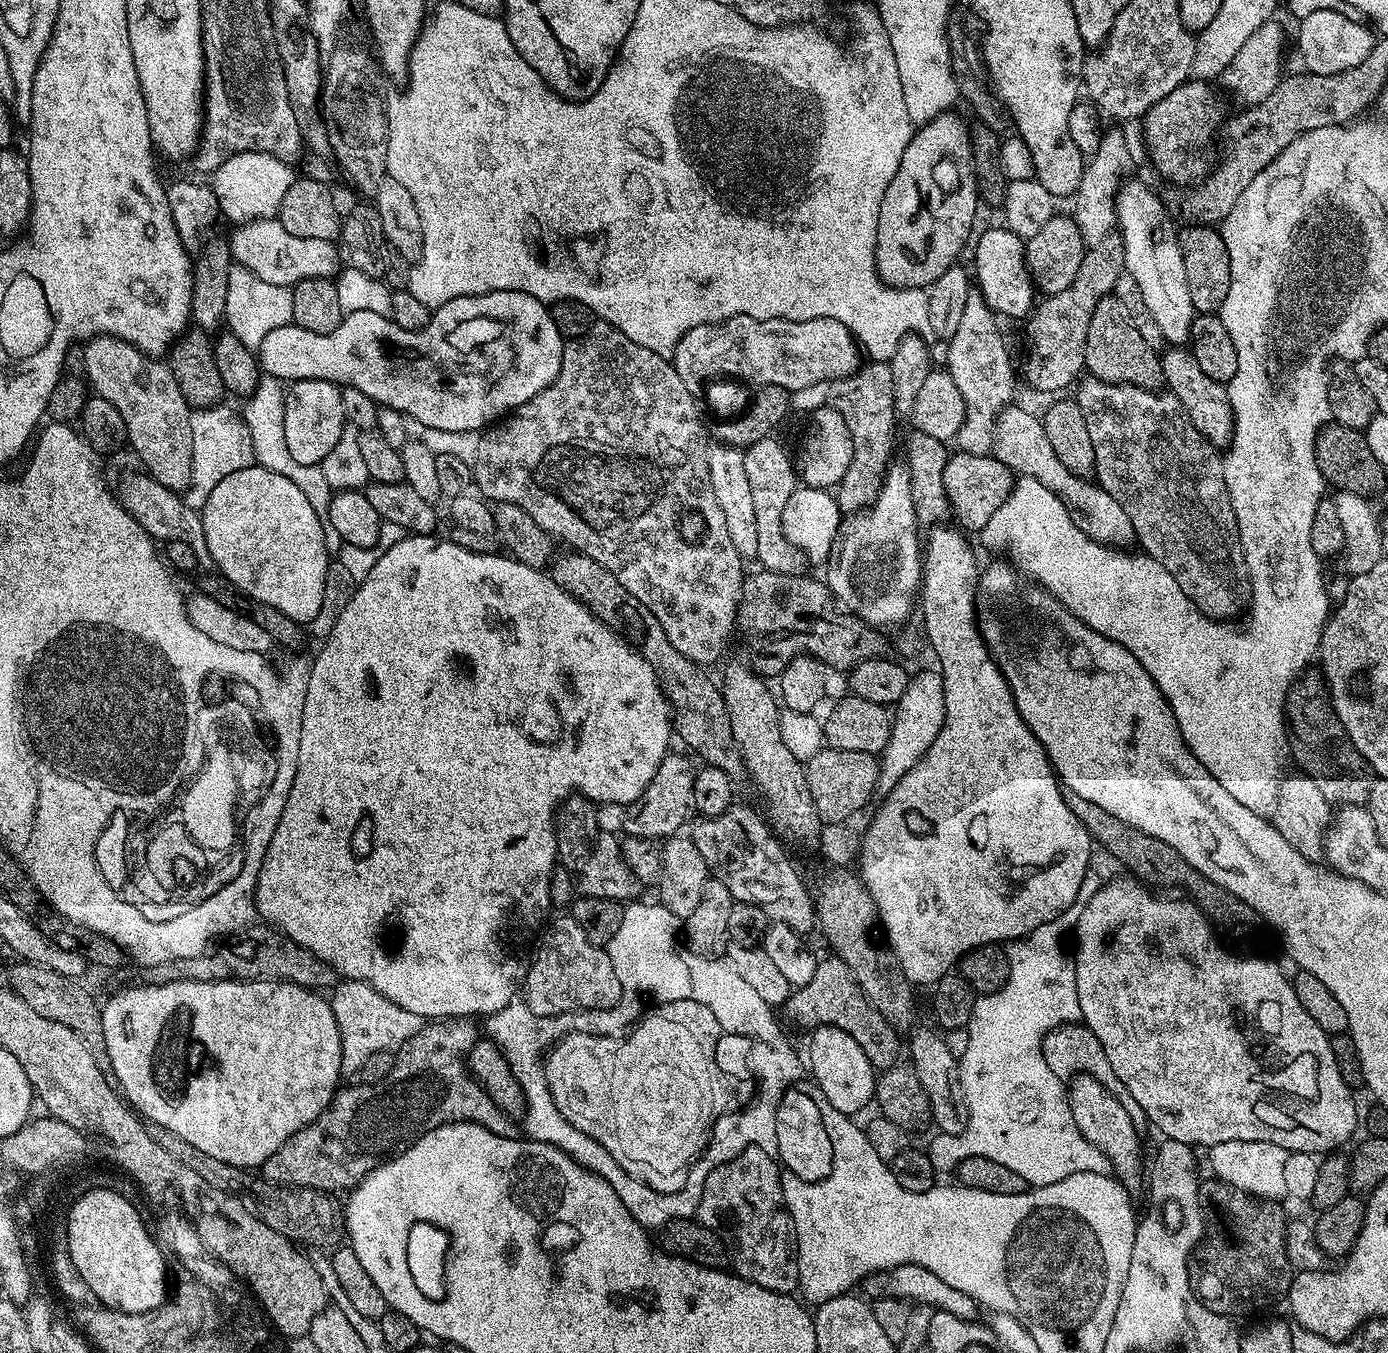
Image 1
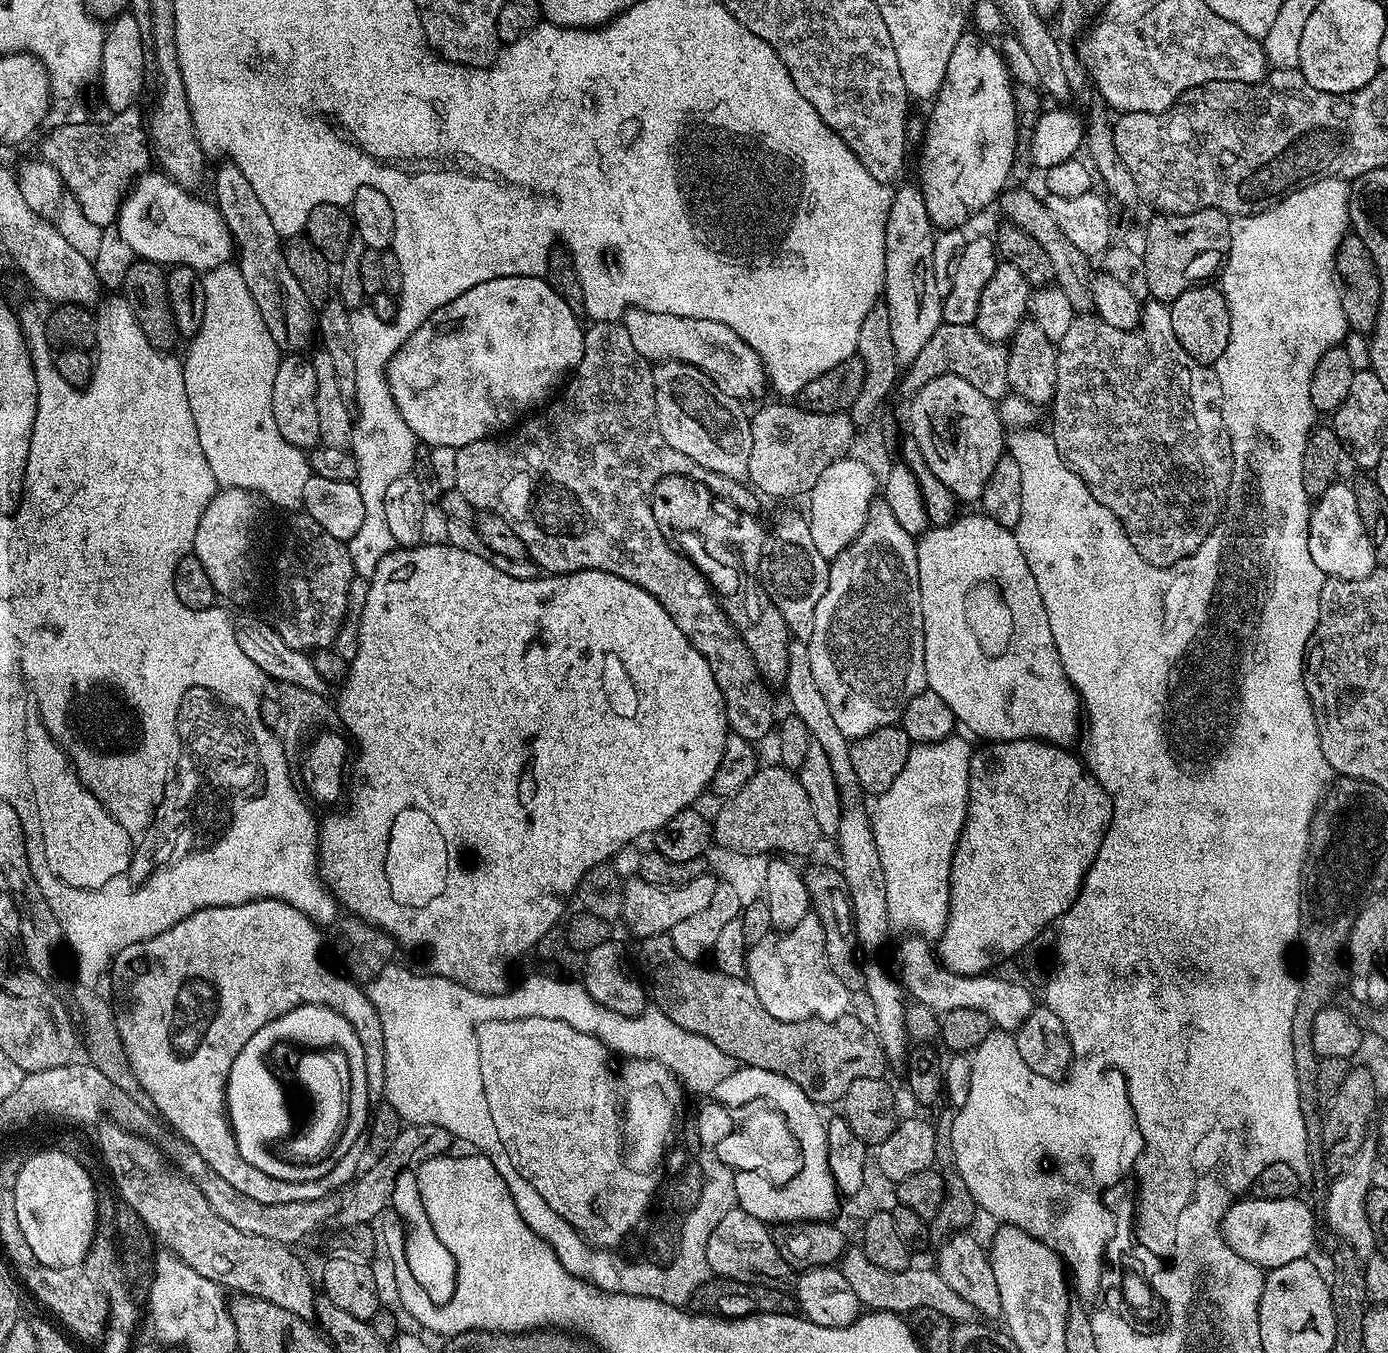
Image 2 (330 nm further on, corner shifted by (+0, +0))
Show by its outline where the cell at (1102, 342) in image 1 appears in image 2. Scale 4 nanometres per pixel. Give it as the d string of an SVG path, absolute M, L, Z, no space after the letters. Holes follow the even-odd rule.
M1012 186L1000 193L998 209L1000 208L1001 214L1005 216L1003 219L1020 228L1031 240L1038 242L1042 250L1046 250L1046 258L1050 258L1050 266L1054 266L1055 287L1060 288L1066 298L1070 298L1073 310L1078 314L1091 313L1093 307L1090 271L1088 272L1089 257L1085 256L1082 250L1078 250L1078 246L1074 246L1074 242L1070 242L1070 238L1066 238L1062 230L1058 230L1058 222L1054 222L1054 214L1050 214L1047 203L1024 188L1027 187Z

